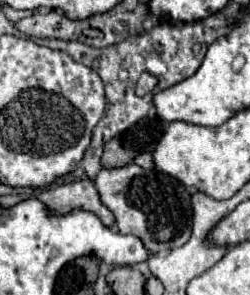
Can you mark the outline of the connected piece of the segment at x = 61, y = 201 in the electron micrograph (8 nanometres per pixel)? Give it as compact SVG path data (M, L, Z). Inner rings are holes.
M81 180L63 186L49 186L49 190L37 190L33 196L57 214L67 214L73 208L85 208L95 212L105 226L111 228L115 224L113 214L101 204L95 184L91 180Z

